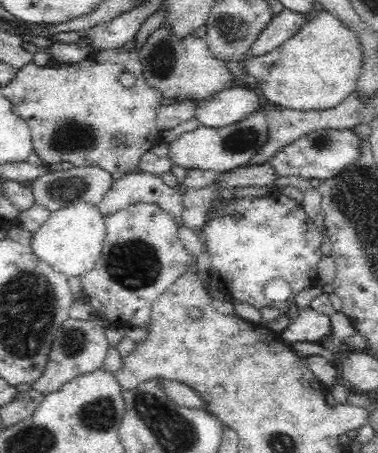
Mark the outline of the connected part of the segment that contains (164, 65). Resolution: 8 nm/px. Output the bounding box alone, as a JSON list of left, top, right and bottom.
[137,26,237,104]

